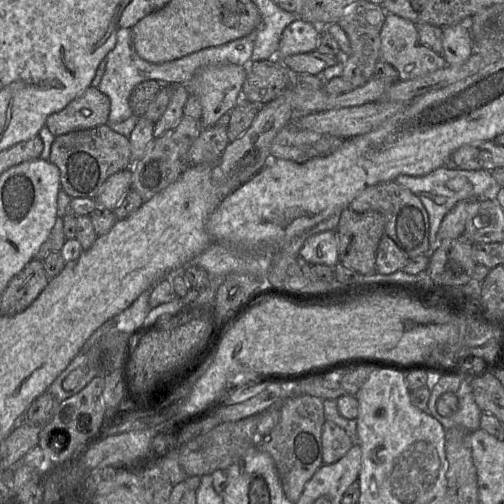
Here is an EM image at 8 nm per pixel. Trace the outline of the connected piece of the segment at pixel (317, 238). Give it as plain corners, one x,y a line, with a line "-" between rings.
325,231
308,237
298,256
309,265
326,265
335,268
339,263
337,232

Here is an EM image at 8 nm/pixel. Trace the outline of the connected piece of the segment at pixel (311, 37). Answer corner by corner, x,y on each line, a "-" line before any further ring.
297,18
282,33
278,49
279,58
317,50
320,36
319,26

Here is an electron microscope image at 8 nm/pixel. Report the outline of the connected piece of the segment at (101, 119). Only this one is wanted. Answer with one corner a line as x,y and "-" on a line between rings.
89,86
64,109
49,115
45,126
55,136
92,129
108,123
110,100
97,87

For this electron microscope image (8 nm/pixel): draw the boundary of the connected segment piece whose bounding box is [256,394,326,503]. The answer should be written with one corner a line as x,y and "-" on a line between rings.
293,394
281,403
281,416
272,431
256,443
273,459
286,497
296,503
317,469
323,464
321,435
326,421
323,401
307,394

